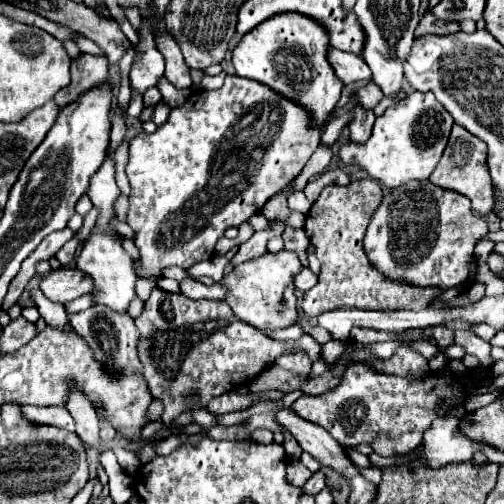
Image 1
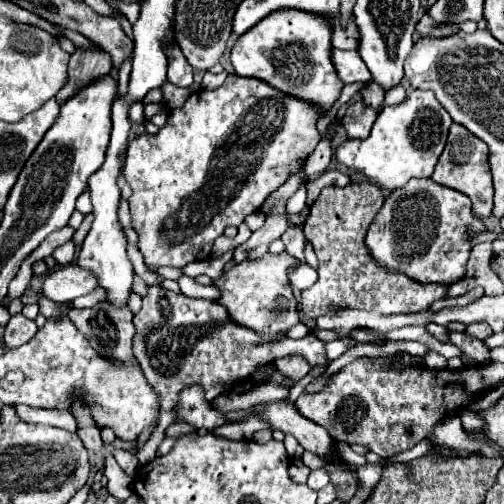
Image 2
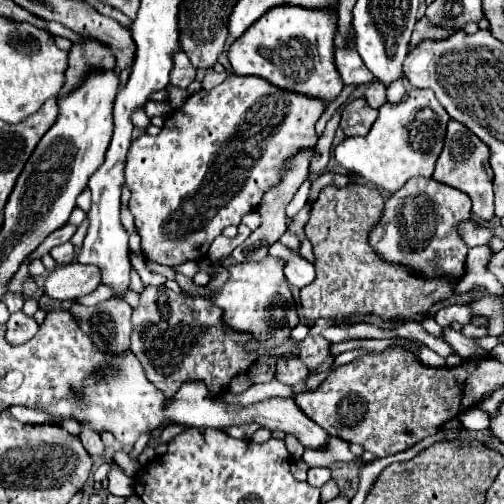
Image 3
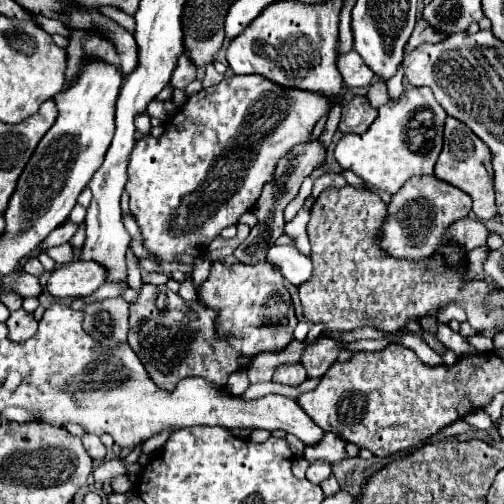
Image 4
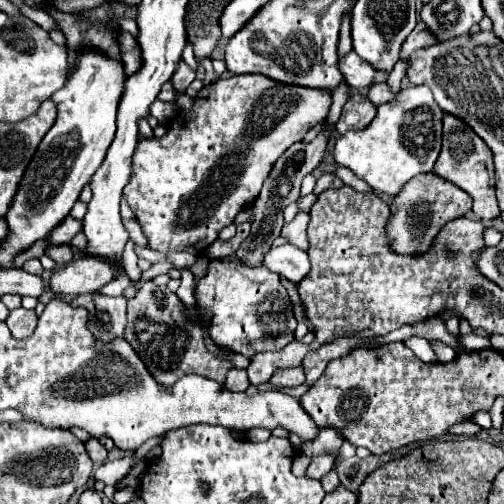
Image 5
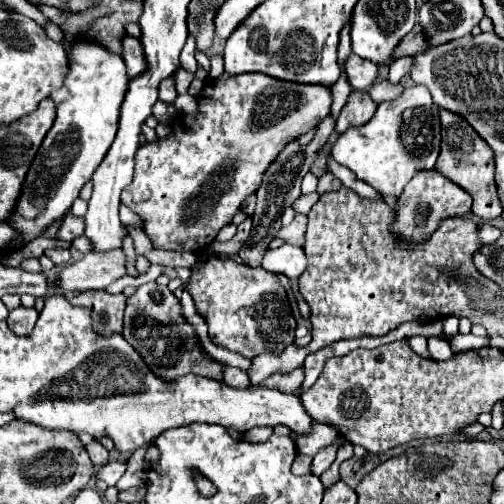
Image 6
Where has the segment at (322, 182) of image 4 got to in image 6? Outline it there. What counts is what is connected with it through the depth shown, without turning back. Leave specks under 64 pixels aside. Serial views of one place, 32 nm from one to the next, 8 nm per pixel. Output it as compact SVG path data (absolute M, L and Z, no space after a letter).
M330 172L322 174L320 176L320 182L318 182L318 192L332 192L332 190L340 190L342 188L342 182L338 178L334 178Z

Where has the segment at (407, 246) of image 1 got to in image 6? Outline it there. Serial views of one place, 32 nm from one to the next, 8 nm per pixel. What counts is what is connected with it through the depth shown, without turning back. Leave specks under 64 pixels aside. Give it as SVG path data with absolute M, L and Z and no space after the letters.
M424 170L418 172L412 182L408 182L408 188L404 188L402 196L398 198L398 206L396 210L396 232L402 238L420 242L426 240L434 230L436 224L448 216L464 216L470 212L472 206L472 198L466 190L462 190L458 184L454 184L452 180L448 180L446 176L442 176L438 170Z

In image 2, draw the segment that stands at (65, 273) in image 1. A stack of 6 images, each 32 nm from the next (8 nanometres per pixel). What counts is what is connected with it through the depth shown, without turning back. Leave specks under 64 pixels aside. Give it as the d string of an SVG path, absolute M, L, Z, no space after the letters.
M68 264L48 272L42 290L46 298L64 304L64 302L72 302L78 296L90 294L96 286L98 286L98 278L94 272L78 264Z

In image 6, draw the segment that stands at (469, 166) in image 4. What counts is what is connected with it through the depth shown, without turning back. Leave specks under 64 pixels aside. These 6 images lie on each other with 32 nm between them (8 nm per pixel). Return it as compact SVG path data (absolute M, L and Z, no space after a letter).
M440 110L442 124L442 150L436 162L436 170L464 188L474 200L474 216L480 220L492 220L502 214L502 206L496 194L494 152L484 140L476 134L476 130L458 114Z

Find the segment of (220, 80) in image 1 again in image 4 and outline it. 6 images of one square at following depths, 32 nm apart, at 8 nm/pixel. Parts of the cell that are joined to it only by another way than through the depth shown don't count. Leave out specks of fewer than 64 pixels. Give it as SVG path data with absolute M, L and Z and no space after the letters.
M206 64L206 71L205 71L205 77L202 80L202 86L203 88L209 88L210 86L215 86L224 78L222 74L218 74L218 72L215 70L214 66L212 64Z

